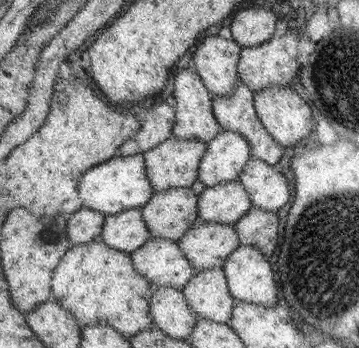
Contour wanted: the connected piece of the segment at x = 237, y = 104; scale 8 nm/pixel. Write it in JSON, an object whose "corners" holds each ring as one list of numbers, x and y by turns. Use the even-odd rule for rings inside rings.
{"corners":[[240,79,236,83,233,95,215,95,212,101,213,115,217,123,221,126,222,131,234,131,242,135,251,148,251,156,258,158,265,163,275,165,285,153,285,147,279,145,271,135,266,132,262,121,256,114,254,106,255,92,251,91]]}

